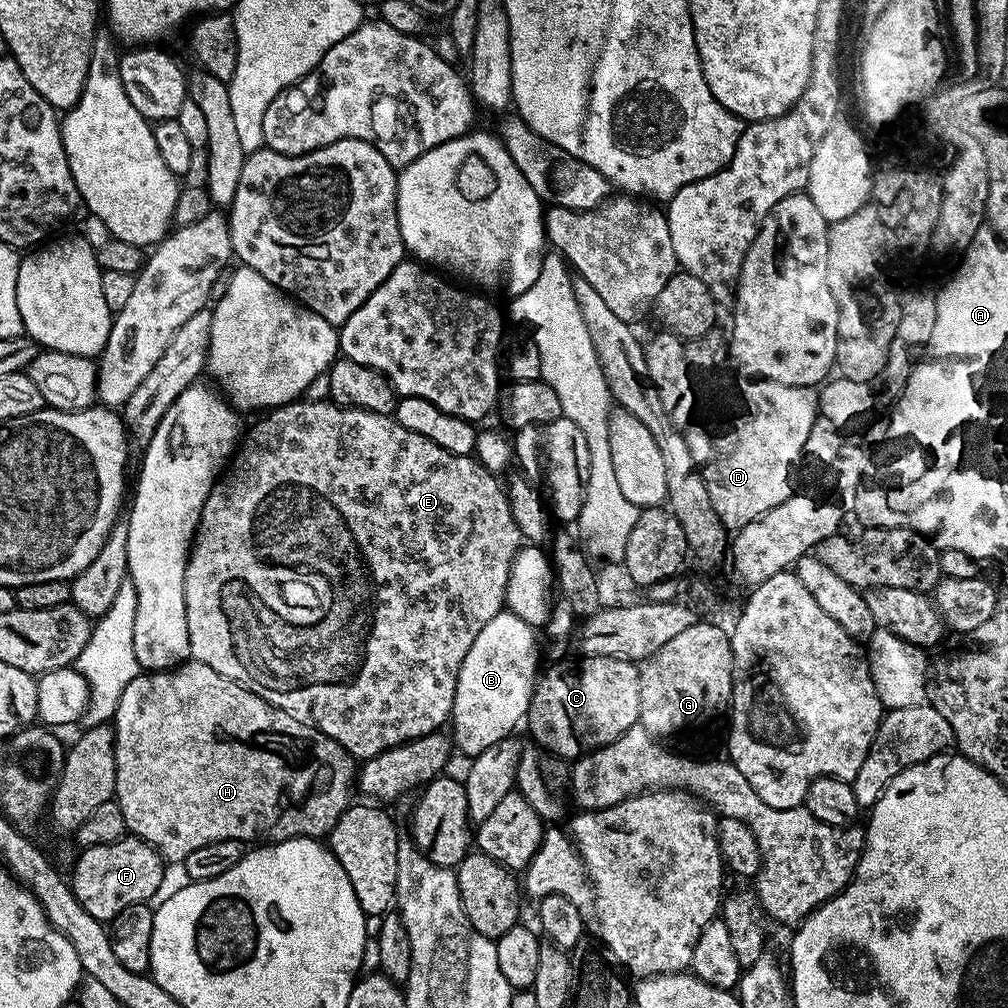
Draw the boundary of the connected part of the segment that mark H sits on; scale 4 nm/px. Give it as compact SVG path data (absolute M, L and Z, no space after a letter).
M191 658L185 660L182 664L176 665L175 668L168 669L167 672L148 672L147 674L141 674L133 678L126 686L126 690L122 690L122 698L118 698L116 715L112 717L110 727L112 733L114 733L114 762L116 763L116 794L114 799L116 799L118 806L122 810L122 818L126 818L128 832L135 836L137 840L144 840L145 843L149 844L149 846L160 855L161 860L167 862L169 865L179 865L193 850L198 850L202 846L210 846L210 842L222 842L223 840L251 842L251 840L256 840L252 842L259 842L261 845L266 845L277 844L283 840L296 840L299 836L307 836L309 838L327 837L328 833L332 831L333 826L338 822L340 815L350 807L350 801L353 799L353 797L351 798L352 788L354 792L354 785L358 780L357 761L334 738L330 738L324 732L318 731L313 724L308 723L308 721L299 720L297 716L291 716L286 710L282 710L278 706L274 706L270 702L258 698L258 694L254 694L250 690L238 686L238 682L234 682L230 678L218 674L218 670L210 670L210 666L206 666L202 662Z

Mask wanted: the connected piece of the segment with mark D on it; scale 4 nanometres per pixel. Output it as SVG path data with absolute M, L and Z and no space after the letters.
M759 378L741 381L733 388L714 393L712 401L705 408L703 405L698 419L686 432L690 452L694 454L696 465L704 476L706 490L710 490L710 498L714 501L714 510L718 510L718 518L722 518L729 530L746 527L792 496L792 479L796 476L796 468L798 472L801 467L806 438L820 410L820 393L816 388L786 386Z

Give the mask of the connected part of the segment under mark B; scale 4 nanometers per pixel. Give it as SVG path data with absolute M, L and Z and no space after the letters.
M505 610L490 618L490 622L482 626L478 638L474 638L474 646L470 646L466 659L462 662L462 670L458 672L458 686L454 690L454 706L450 717L450 739L468 758L476 757L495 743L511 737L516 732L515 728L525 723L532 695L536 692L536 682L542 672L536 636L537 629Z

